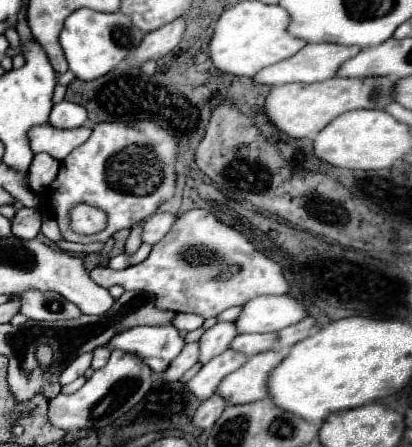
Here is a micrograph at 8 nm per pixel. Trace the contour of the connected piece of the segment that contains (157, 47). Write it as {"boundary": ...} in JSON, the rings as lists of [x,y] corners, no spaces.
{"boundary":[[[184,16],[148,32],[144,36],[140,48],[128,58],[128,62],[134,60],[134,64],[140,66],[144,60],[150,60],[150,58],[158,60],[158,58],[166,56],[168,52],[172,52],[182,42],[184,32],[186,32],[186,18]]]}

